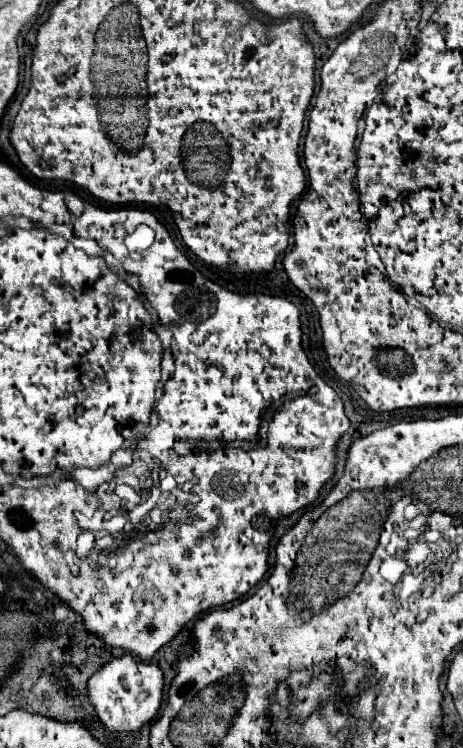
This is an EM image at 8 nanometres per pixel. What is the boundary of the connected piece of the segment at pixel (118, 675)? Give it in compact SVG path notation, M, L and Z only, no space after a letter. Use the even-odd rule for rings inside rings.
M124 654L104 664L88 680L88 696L100 718L110 732L134 732L148 724L162 704L162 670L156 664L144 664L142 660Z

